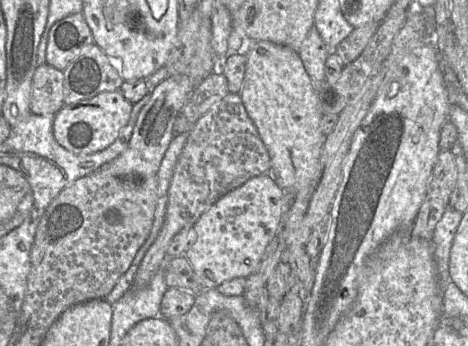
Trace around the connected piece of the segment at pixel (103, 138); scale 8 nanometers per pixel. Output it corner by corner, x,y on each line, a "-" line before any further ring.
119,90
102,92
90,99
64,105
53,117
53,136
64,150
88,155
106,149
128,123
133,104

